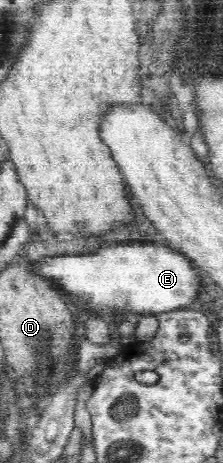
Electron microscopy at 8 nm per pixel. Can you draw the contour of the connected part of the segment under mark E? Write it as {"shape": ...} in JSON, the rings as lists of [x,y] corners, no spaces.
{"shape":[[[110,242],[104,247],[98,247],[94,252],[85,255],[59,255],[56,258],[48,257],[46,262],[38,262],[38,274],[44,278],[52,278],[56,288],[71,300],[86,304],[92,308],[91,312],[98,314],[112,314],[112,312],[157,312],[192,306],[198,300],[198,294],[203,282],[198,273],[194,271],[194,264],[182,253],[176,253],[164,244],[126,244],[126,242]]]}

